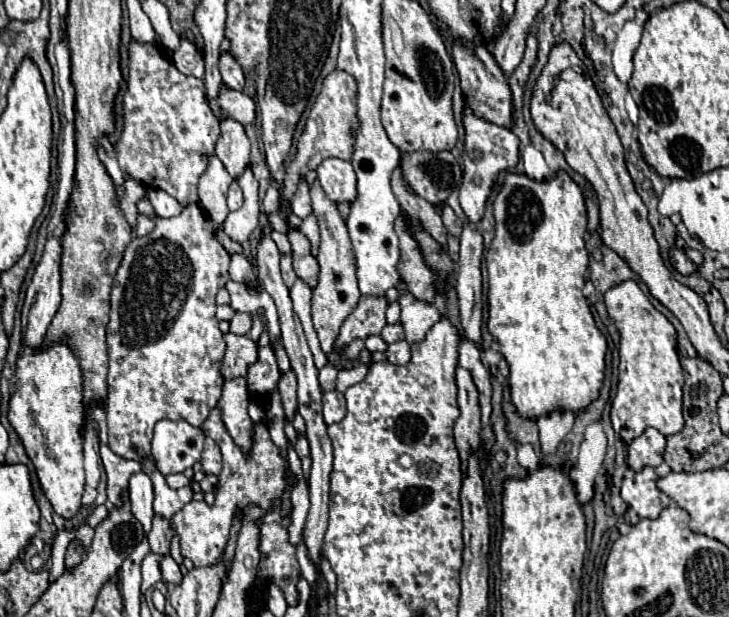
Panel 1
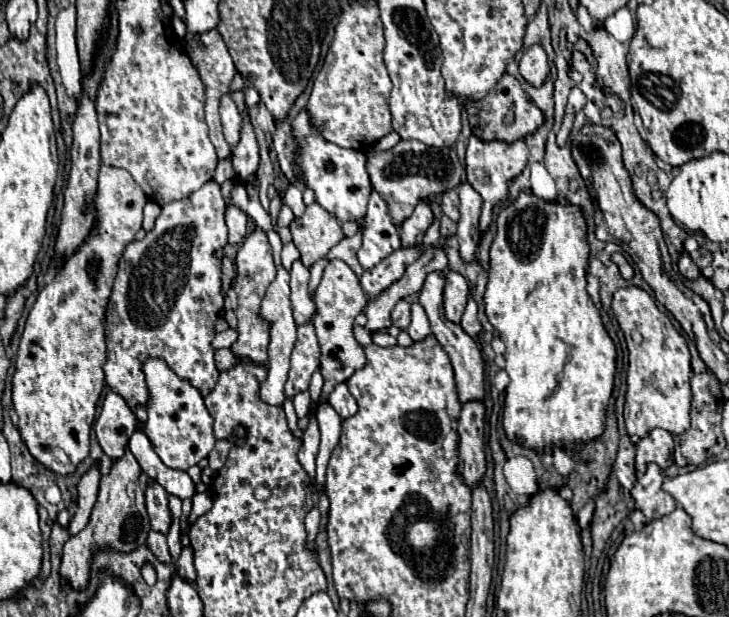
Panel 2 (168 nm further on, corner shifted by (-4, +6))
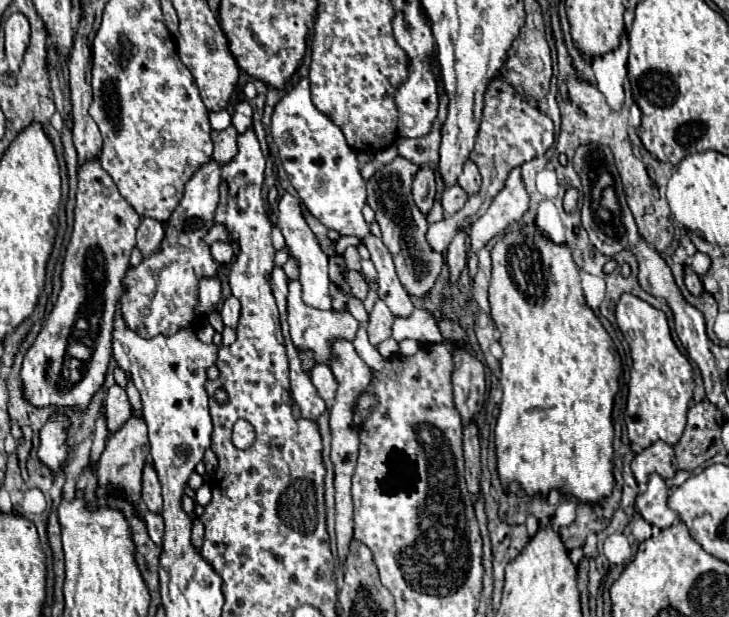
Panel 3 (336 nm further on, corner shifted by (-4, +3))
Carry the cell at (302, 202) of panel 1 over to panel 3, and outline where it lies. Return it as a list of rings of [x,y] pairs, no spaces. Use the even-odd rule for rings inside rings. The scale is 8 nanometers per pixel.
[[[284,194],[280,198],[280,206],[278,206],[278,222],[276,226],[280,228],[280,232],[286,238],[286,246],[290,252],[290,258],[296,260],[298,264],[298,282],[302,284],[302,300],[318,310],[332,310],[332,300],[330,300],[330,278],[328,278],[328,256],[320,250],[320,244],[314,236],[314,232],[308,228],[302,212],[300,212],[300,200],[292,194]]]

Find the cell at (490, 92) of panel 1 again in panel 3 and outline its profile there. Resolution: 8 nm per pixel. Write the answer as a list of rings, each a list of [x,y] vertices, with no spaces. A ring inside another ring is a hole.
[[[500,78],[492,80],[488,84],[488,90],[484,92],[482,122],[480,122],[478,136],[474,142],[474,150],[470,152],[470,160],[476,162],[480,168],[482,186],[474,196],[470,196],[470,200],[456,214],[444,214],[444,220],[430,224],[428,234],[426,234],[430,246],[440,254],[446,252],[456,230],[458,228],[468,230],[488,210],[492,198],[504,188],[504,182],[510,170],[516,166],[522,166],[528,160],[542,156],[552,144],[554,144],[552,120],[546,114],[542,114],[538,108],[534,108],[530,102],[522,100],[508,82]]]

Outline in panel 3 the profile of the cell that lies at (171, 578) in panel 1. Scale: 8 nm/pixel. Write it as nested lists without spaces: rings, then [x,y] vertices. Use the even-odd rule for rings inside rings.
[[[144,510],[142,518],[144,518],[146,526],[148,526],[148,534],[150,534],[150,538],[152,538],[158,546],[162,546],[162,538],[164,538],[164,520],[162,520],[162,516],[156,514],[156,512]]]

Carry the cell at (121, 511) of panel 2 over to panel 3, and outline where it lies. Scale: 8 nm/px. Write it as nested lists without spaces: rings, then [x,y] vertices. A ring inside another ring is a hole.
[[[130,416],[130,420],[114,434],[108,436],[106,448],[98,460],[98,478],[100,478],[100,488],[98,494],[110,492],[110,490],[124,490],[126,498],[138,506],[140,502],[140,492],[142,492],[142,468],[148,460],[150,448],[148,448],[148,434],[146,434],[146,424],[142,416]]]

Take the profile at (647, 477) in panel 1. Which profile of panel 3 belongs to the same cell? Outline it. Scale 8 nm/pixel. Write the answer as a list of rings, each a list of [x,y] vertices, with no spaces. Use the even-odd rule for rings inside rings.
[[[658,474],[650,476],[648,490],[638,496],[636,504],[642,518],[660,530],[672,526],[678,518],[676,512],[668,508],[668,486]]]

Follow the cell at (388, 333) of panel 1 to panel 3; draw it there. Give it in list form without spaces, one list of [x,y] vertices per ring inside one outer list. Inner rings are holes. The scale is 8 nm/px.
[[[300,78],[274,106],[272,138],[278,146],[282,166],[288,174],[290,184],[296,188],[300,200],[306,208],[328,228],[338,232],[340,236],[356,236],[368,248],[370,260],[378,272],[378,298],[386,302],[392,314],[408,316],[414,306],[398,276],[394,272],[394,262],[388,248],[370,232],[370,226],[364,222],[362,206],[366,202],[366,182],[360,176],[360,164],[356,160],[356,152],[346,144],[342,130],[322,114],[310,98],[310,82],[308,78]]]

